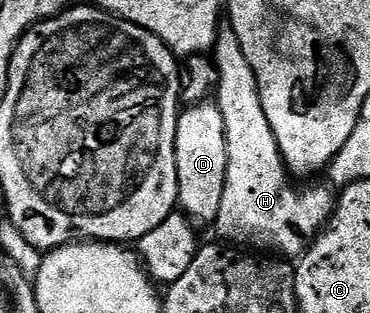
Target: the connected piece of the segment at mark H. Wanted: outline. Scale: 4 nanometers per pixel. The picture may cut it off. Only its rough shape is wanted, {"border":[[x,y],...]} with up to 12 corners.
{"border":[[232,25],[211,50],[227,135],[215,222],[233,247],[300,258],[334,190],[289,185]]}

